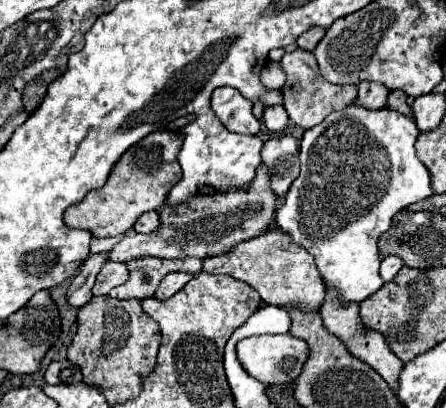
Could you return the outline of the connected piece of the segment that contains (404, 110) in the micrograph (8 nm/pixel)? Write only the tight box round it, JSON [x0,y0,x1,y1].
[387,91,413,117]

